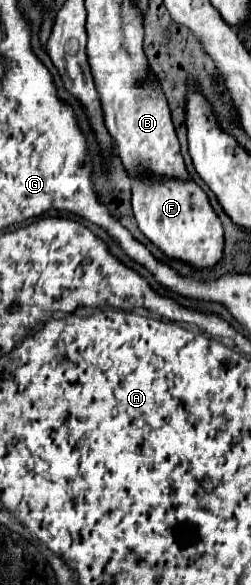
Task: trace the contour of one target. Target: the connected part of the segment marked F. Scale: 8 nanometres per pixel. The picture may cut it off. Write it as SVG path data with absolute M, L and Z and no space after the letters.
M132 177L132 207L138 229L152 241L168 259L188 263L192 269L210 269L222 261L224 229L214 213L206 193L190 181L150 181Z

